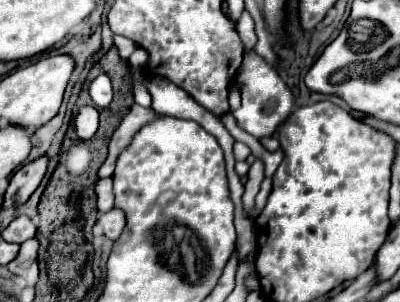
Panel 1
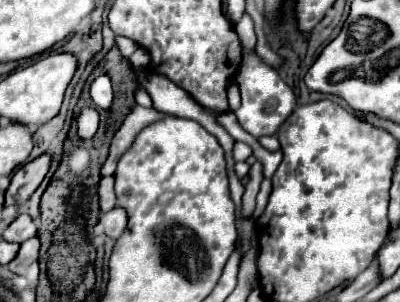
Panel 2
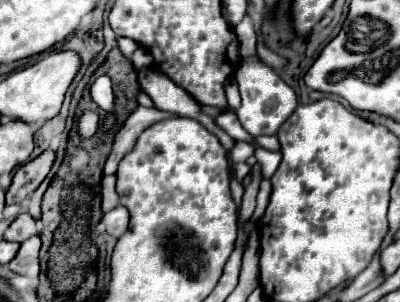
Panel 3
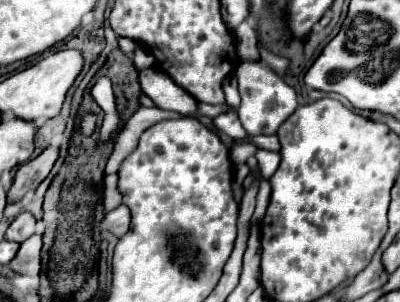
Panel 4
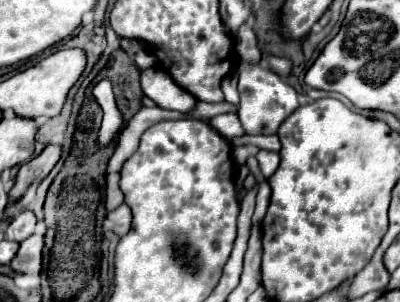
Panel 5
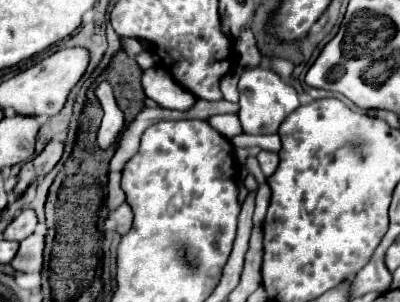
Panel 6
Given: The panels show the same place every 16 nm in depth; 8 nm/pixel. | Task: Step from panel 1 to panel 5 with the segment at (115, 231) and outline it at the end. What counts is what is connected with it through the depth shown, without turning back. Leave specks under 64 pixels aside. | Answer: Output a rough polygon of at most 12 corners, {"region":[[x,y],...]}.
{"region":[[126,204],[104,218],[110,230],[124,236],[130,230],[132,214]]}

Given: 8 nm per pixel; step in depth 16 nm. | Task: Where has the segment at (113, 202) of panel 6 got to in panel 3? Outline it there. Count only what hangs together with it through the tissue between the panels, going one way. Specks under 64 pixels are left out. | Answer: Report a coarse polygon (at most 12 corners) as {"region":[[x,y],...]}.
{"region":[[104,176],[100,182],[102,212],[118,206],[116,176]]}

